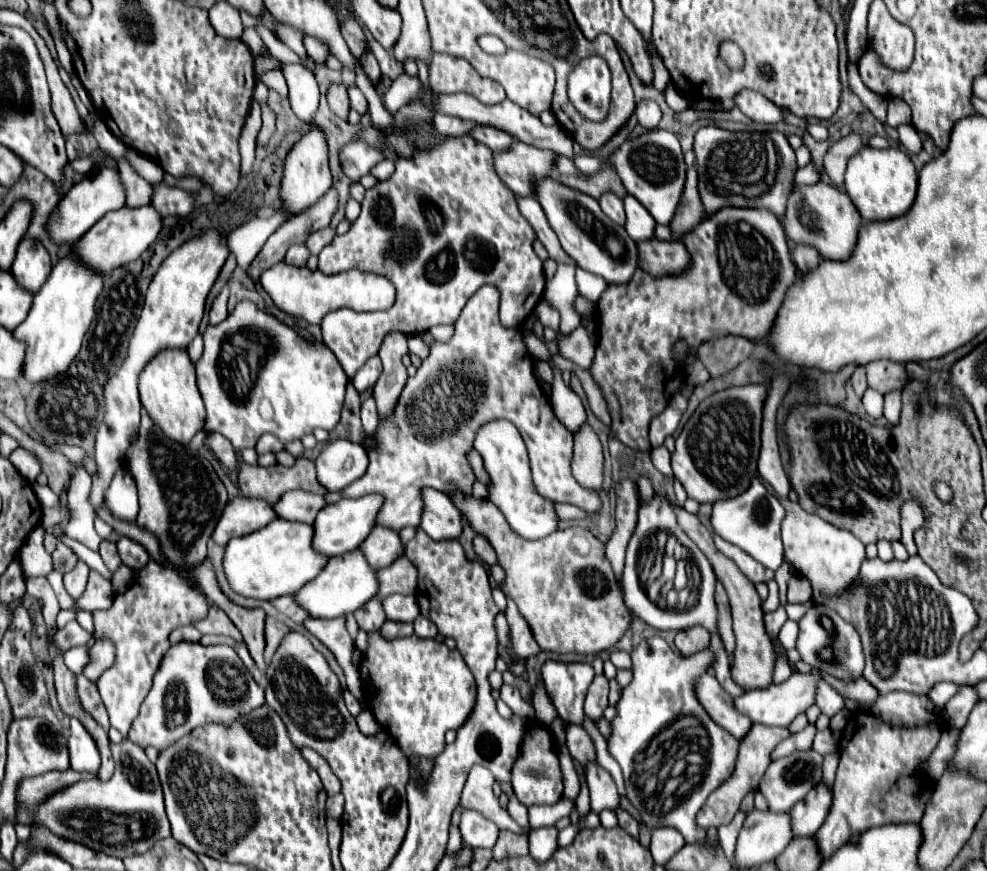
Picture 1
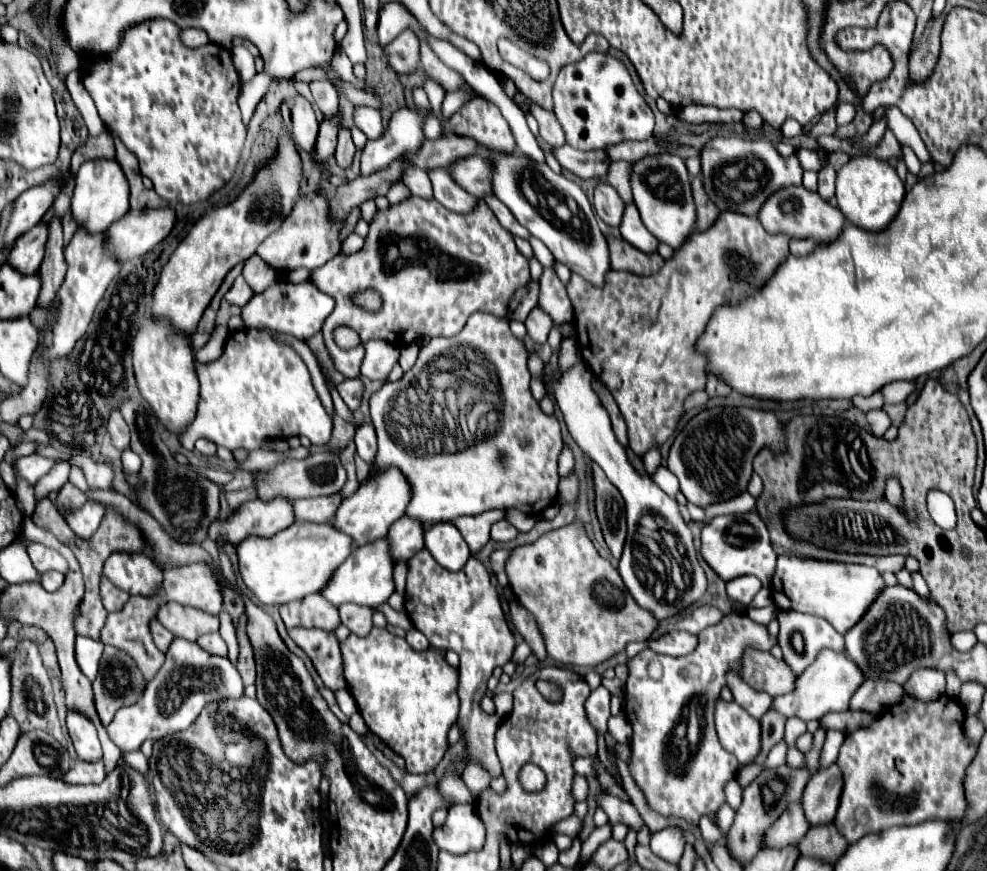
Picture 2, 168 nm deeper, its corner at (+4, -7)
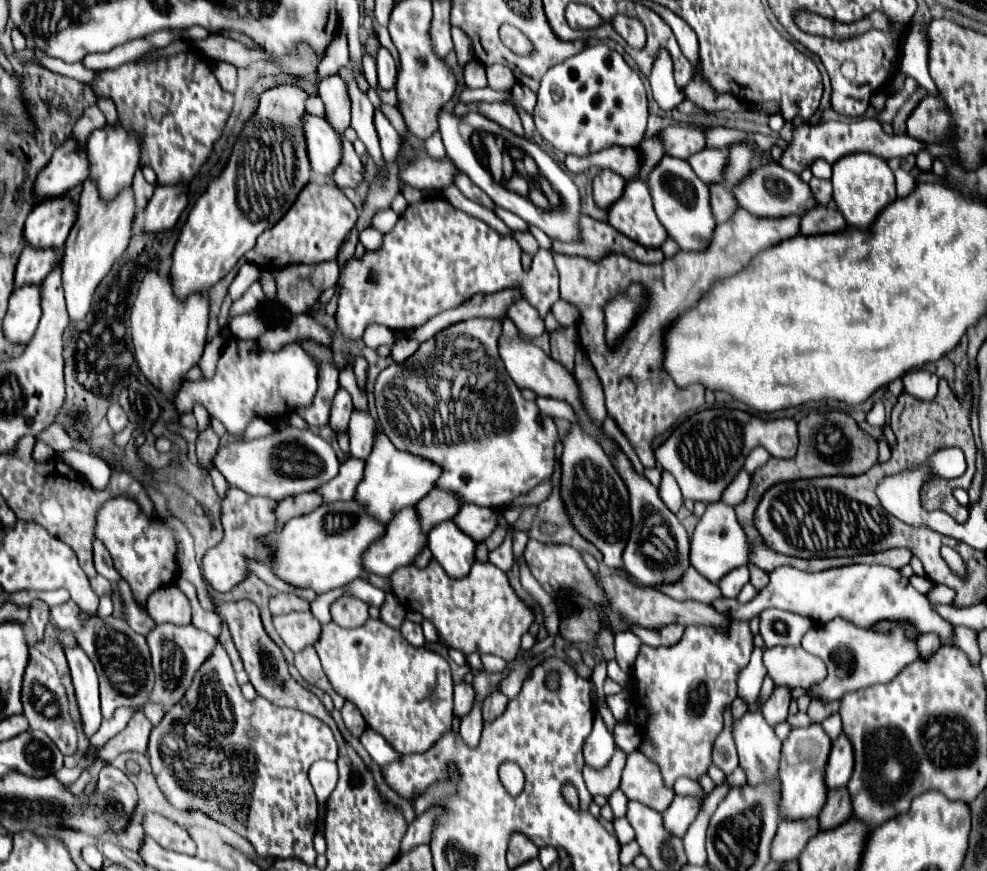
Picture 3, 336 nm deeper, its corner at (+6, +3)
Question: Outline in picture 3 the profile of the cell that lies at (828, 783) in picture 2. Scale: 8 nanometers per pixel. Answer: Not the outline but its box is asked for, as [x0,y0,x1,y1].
[826,733,854,789]

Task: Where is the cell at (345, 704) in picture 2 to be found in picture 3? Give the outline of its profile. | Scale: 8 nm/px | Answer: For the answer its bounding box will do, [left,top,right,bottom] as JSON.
[294,647,344,711]

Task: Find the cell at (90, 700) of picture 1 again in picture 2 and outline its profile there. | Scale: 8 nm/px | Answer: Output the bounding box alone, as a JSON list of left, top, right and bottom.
[92,645,144,727]

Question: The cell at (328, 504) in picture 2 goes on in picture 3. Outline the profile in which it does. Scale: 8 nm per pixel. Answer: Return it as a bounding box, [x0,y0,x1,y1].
[318,457,366,503]

